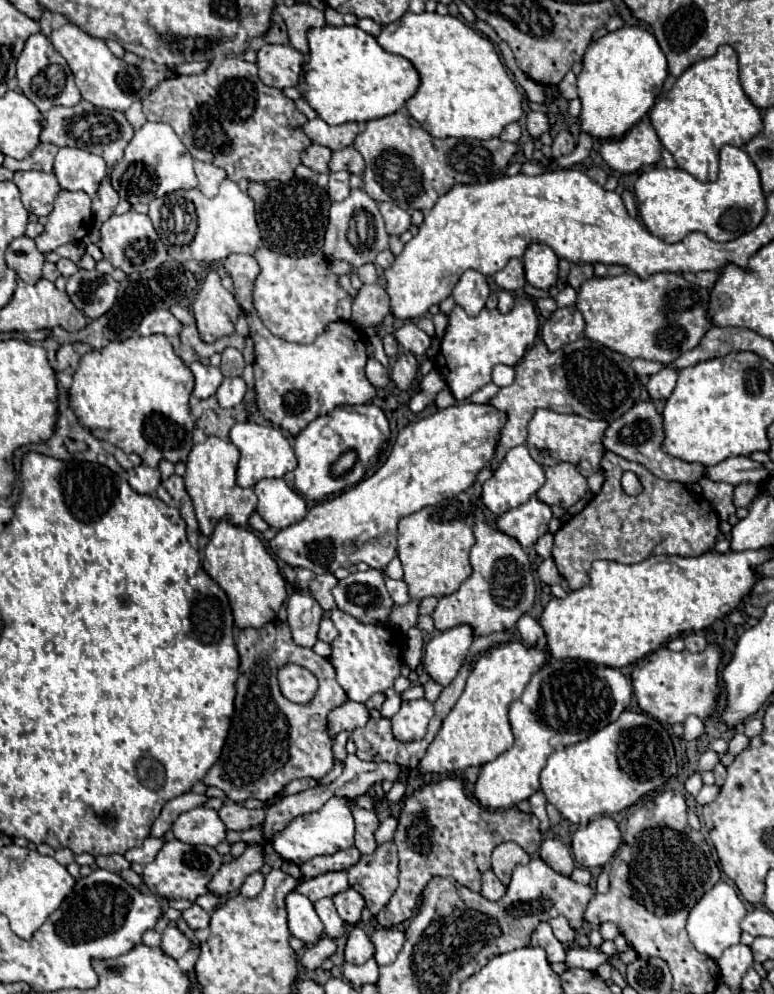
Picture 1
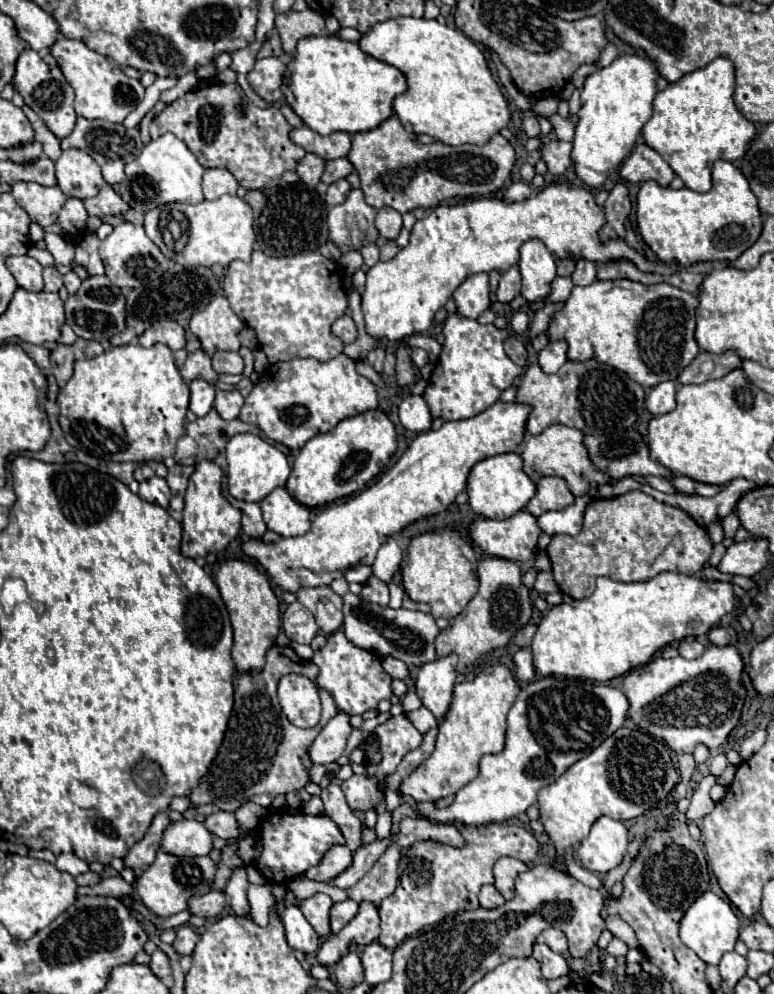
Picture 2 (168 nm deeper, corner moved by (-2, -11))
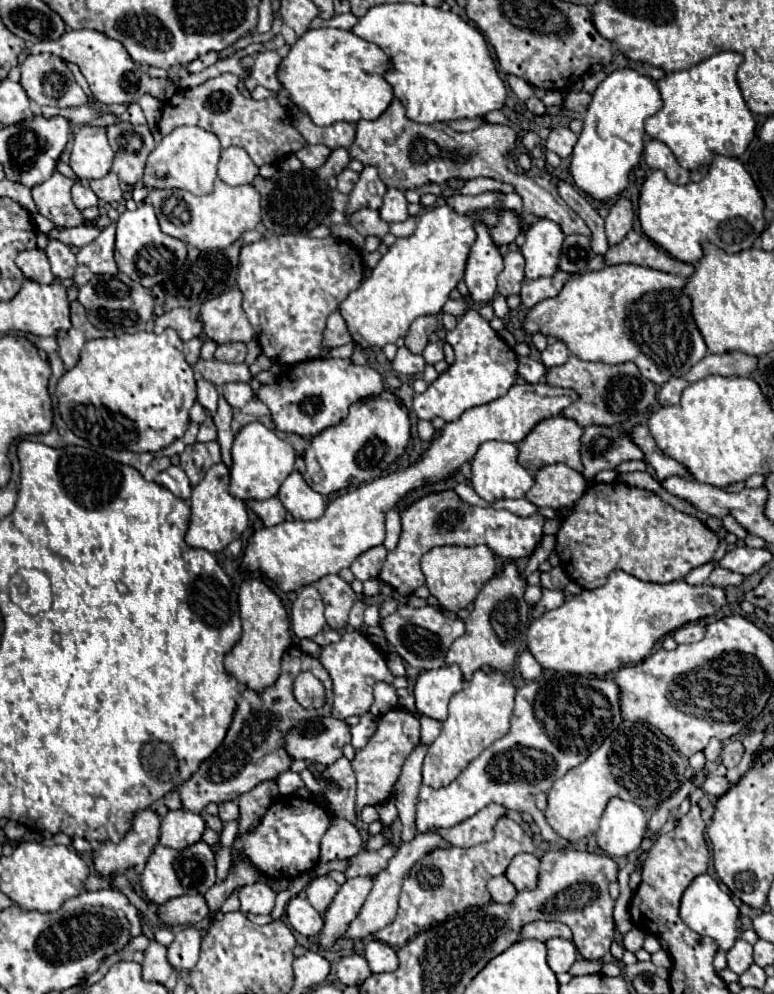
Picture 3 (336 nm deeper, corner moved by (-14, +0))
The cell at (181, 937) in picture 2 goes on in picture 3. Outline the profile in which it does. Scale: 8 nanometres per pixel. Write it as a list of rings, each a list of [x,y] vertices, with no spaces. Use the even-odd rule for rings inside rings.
[[[186,926],[176,932],[176,940],[168,946],[168,962],[174,970],[192,970],[198,960],[202,932],[194,926]]]

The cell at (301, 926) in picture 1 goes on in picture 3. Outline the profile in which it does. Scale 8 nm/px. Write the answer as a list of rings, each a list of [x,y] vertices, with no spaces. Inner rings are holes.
[[[294,896],[286,906],[286,918],[288,924],[300,932],[302,936],[314,938],[320,934],[324,926],[324,918],[310,906],[310,902],[304,896]]]

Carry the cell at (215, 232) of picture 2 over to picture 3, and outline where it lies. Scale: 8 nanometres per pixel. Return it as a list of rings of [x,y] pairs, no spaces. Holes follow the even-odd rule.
[[[218,178],[212,194],[194,196],[186,190],[152,190],[150,192],[150,202],[154,204],[154,210],[156,210],[156,216],[158,216],[158,222],[160,222],[160,228],[162,228],[164,234],[174,236],[174,238],[182,240],[184,244],[190,244],[190,246],[200,248],[200,250],[228,248],[246,230],[254,230],[260,224],[260,194],[250,184],[228,186]],[[170,196],[176,196],[176,198],[184,200],[184,204],[190,212],[190,222],[188,224],[176,224],[162,212],[162,206]]]

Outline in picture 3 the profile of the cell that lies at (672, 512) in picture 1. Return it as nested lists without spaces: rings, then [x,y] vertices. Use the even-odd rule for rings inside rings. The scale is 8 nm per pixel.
[[[620,480],[612,484],[590,484],[584,496],[574,506],[574,514],[566,516],[560,524],[560,530],[556,534],[556,554],[560,556],[560,564],[568,578],[576,582],[582,588],[598,588],[604,584],[608,574],[616,568],[644,580],[644,582],[672,582],[680,576],[684,578],[690,570],[708,564],[720,544],[720,538],[716,532],[712,532],[704,522],[700,522],[694,516],[682,514],[668,506],[660,496],[656,496],[650,490],[628,486]],[[590,542],[590,548],[584,554],[584,544]],[[586,556],[586,558],[584,558]]]

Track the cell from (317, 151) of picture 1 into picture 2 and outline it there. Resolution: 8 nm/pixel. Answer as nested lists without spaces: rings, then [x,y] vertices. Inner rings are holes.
[[[306,153],[304,159],[296,167],[296,173],[308,187],[316,187],[324,173],[324,159],[320,159],[318,155]]]

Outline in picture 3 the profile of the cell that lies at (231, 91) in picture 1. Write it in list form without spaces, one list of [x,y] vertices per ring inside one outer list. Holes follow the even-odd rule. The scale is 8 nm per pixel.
[[[222,74],[196,88],[178,90],[168,102],[164,102],[162,118],[158,124],[160,134],[166,136],[168,132],[172,132],[178,126],[196,124],[216,134],[222,148],[228,148],[228,146],[244,148],[256,166],[276,164],[284,156],[294,154],[306,146],[306,140],[294,128],[286,108],[274,96],[264,98],[264,100],[246,98],[240,94],[238,82],[240,82],[238,76]]]

